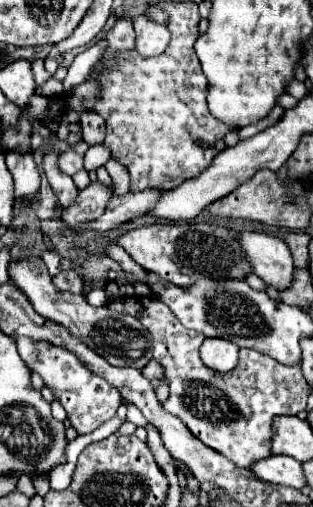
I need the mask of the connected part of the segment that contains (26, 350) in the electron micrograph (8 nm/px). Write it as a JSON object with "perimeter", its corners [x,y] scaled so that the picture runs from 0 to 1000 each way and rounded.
{"perimeter":[[[51,669],[51,680],[83,724],[96,732],[115,732],[141,748],[141,759],[160,763],[173,783],[204,799],[217,826],[249,858],[313,846],[332,830],[371,819],[390,795],[377,771],[364,771],[364,763],[351,763],[332,748],[313,748],[313,740],[288,740],[288,732],[249,716],[249,704],[236,696],[211,692],[204,684],[160,684],[160,677],[96,677],[96,669]]]}

